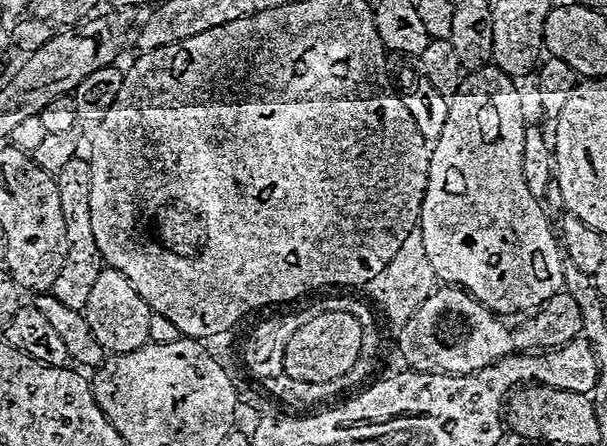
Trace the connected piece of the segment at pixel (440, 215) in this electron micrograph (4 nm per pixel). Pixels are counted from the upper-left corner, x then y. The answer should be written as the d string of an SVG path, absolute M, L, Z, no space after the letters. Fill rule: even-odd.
M494 66L477 68L464 75L458 90L447 101L449 114L441 138L434 140L431 148L429 178L417 225L436 277L470 292L496 314L530 313L564 291L565 252L560 237L556 229L555 232L551 229L540 197L529 194L525 174L521 174L521 150L527 124L523 120L523 100L515 84L518 83L512 77Z

